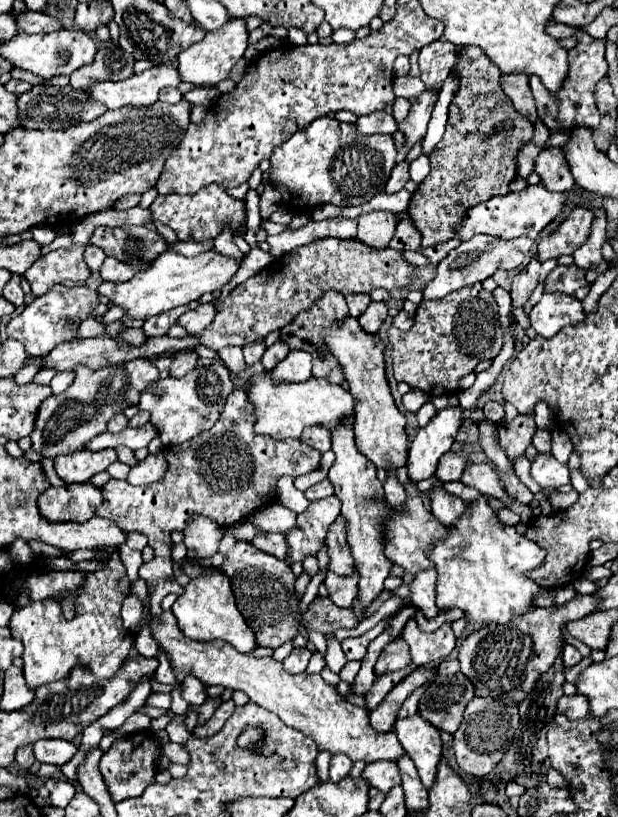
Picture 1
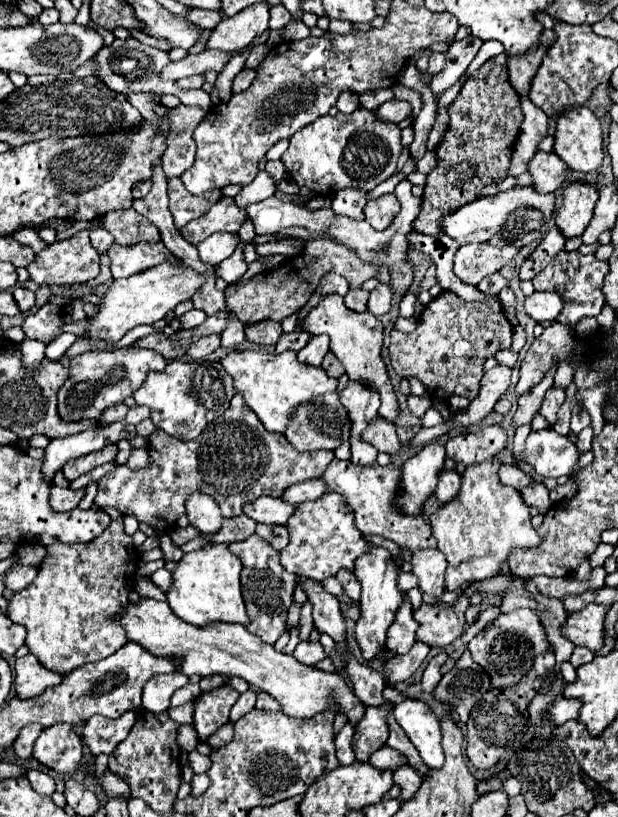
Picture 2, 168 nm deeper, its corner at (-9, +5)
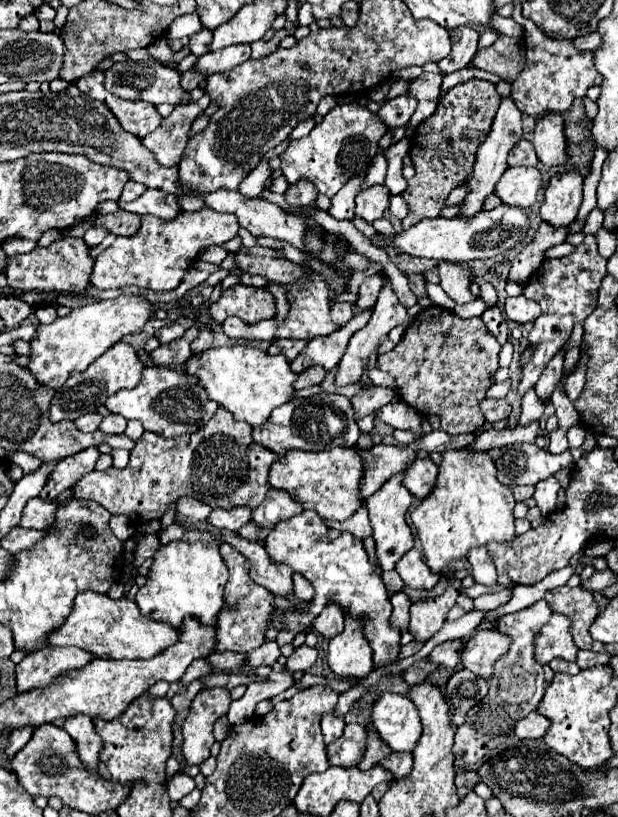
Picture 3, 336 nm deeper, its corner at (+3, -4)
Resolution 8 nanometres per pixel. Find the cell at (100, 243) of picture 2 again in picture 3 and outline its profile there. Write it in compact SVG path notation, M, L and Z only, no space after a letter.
M91 227L91 229L87 229L85 235L83 235L83 239L85 239L85 243L89 243L89 247L99 245L105 237L107 237L107 231L101 229L101 227Z

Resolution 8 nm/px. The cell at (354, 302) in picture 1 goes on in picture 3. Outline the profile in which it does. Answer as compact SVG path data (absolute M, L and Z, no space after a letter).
M333 303L331 305L331 321L339 327L345 325L353 317L353 305L351 303Z

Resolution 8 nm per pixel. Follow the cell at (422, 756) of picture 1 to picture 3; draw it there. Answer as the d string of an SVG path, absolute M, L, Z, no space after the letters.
M383 693L375 701L371 721L379 737L393 751L411 753L423 731L415 703L409 697L395 693Z

